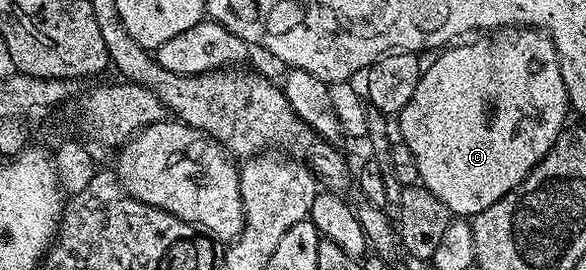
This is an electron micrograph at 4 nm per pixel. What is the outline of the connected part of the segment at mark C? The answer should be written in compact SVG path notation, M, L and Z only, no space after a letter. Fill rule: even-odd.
M503 27L489 35L479 37L482 38L479 41L472 42L471 45L458 43L445 51L439 52L435 56L439 57L431 65L427 64L423 68L420 83L416 87L412 99L408 99L408 107L404 107L396 117L398 129L402 132L401 140L412 151L412 155L416 155L420 184L428 191L432 191L432 195L436 195L436 199L440 199L440 203L447 205L451 214L462 219L473 218L474 214L492 207L492 203L496 203L496 199L514 192L522 184L522 180L542 162L544 155L548 155L552 143L556 143L556 139L568 125L566 113L568 114L570 100L564 87L564 75L560 71L558 52L550 37L547 37L541 29L529 27Z

